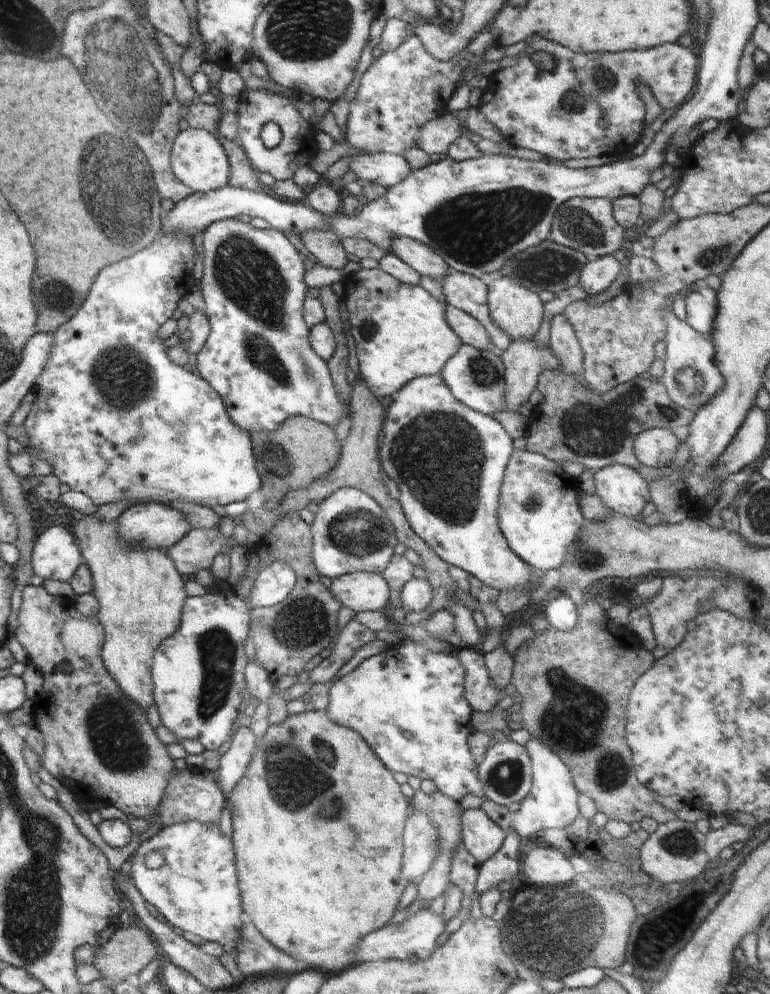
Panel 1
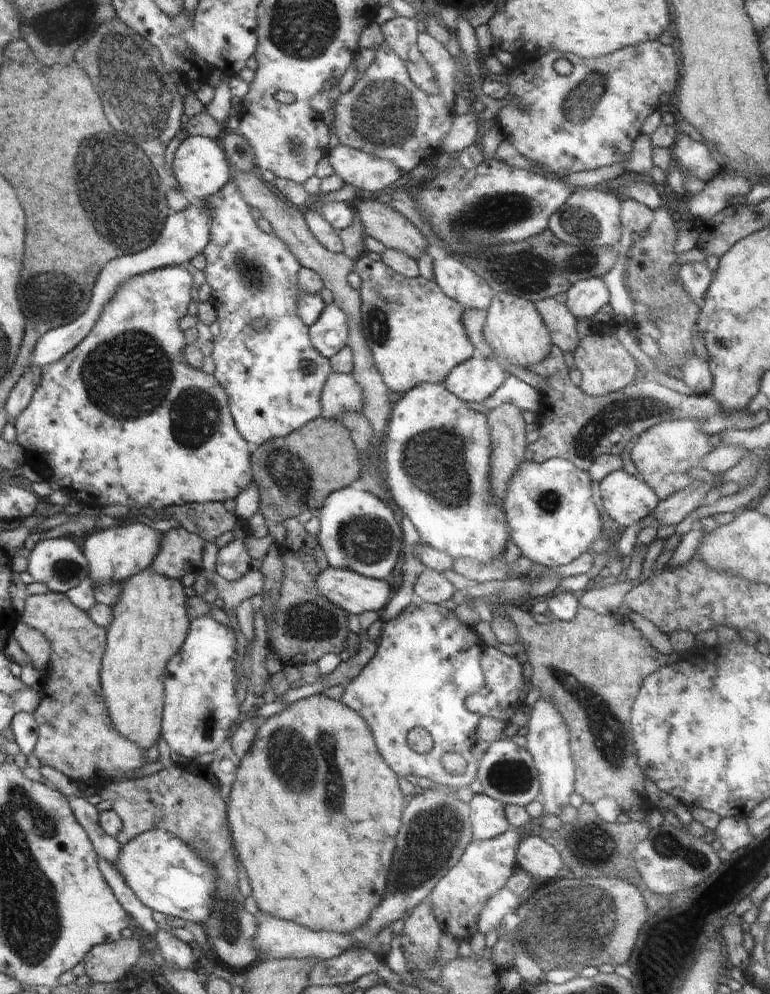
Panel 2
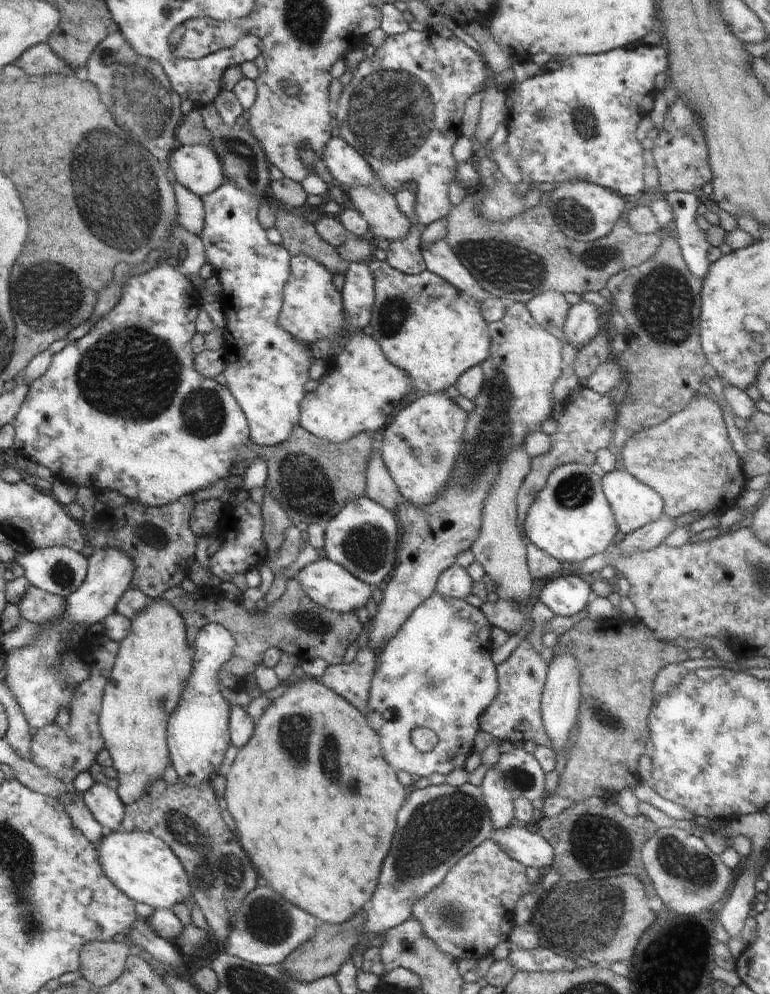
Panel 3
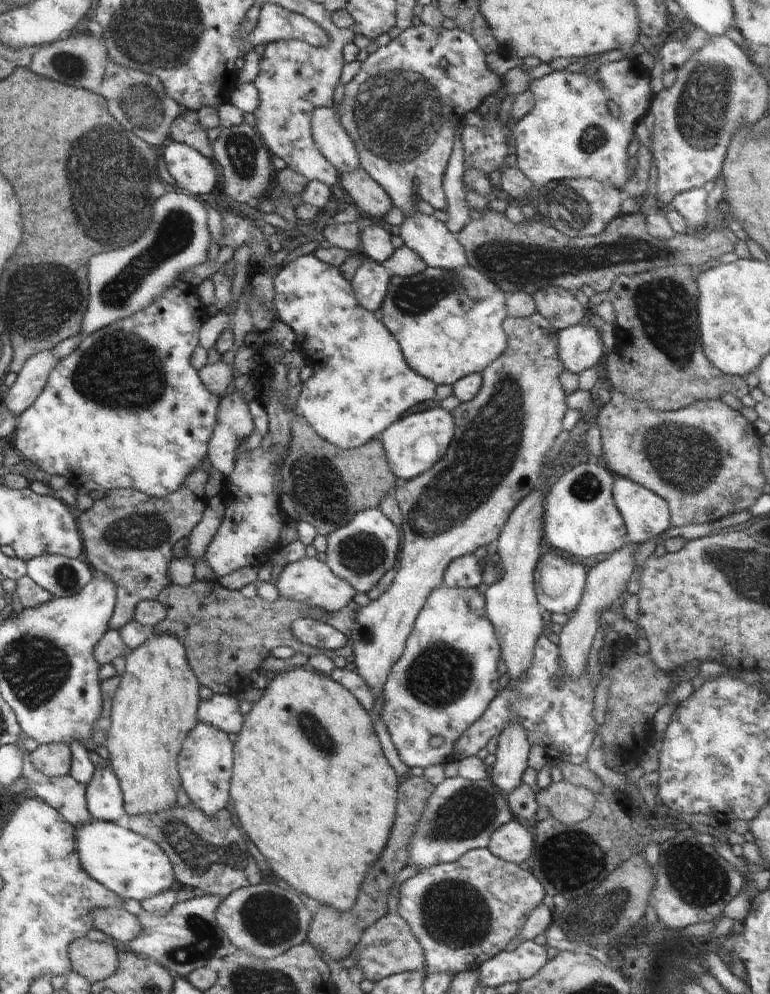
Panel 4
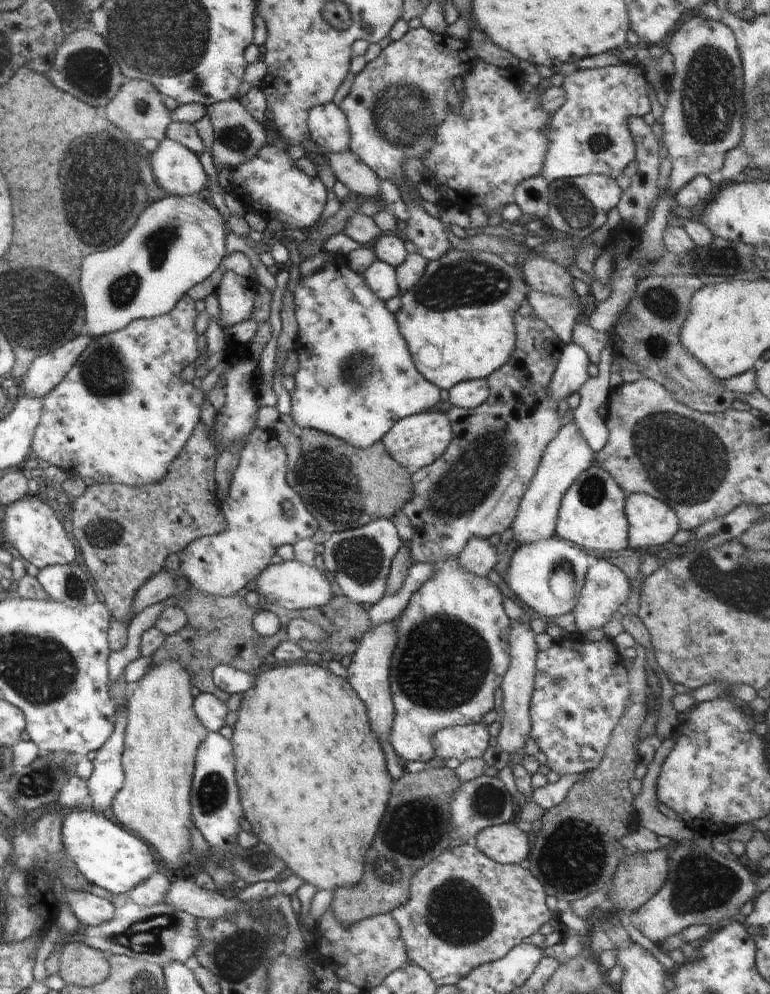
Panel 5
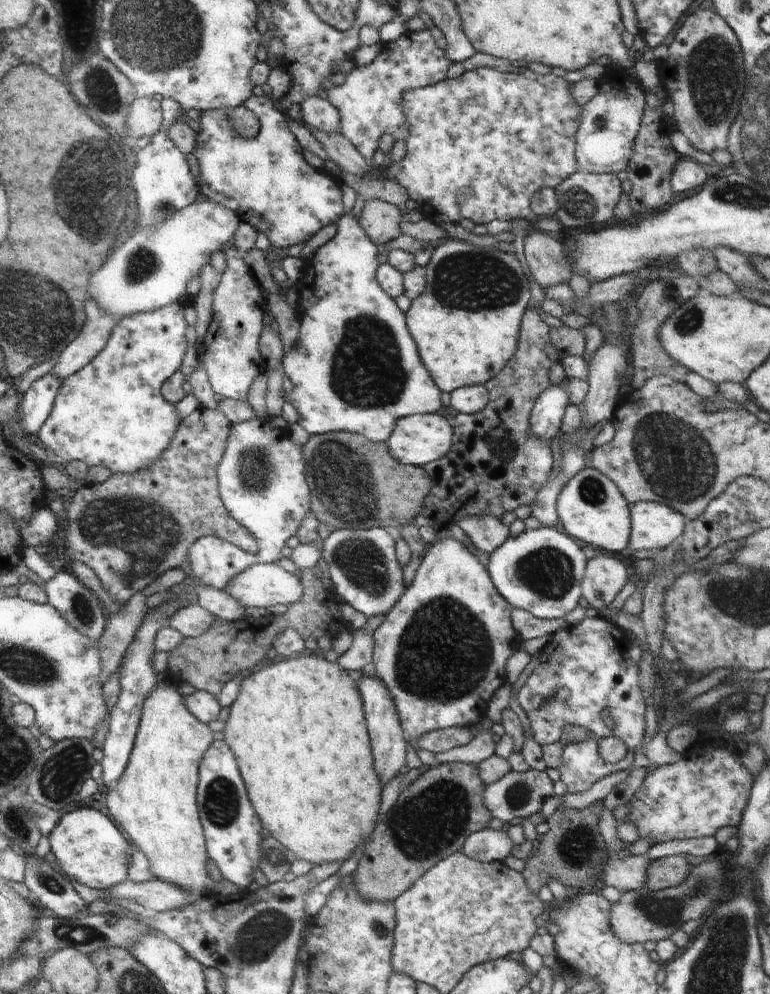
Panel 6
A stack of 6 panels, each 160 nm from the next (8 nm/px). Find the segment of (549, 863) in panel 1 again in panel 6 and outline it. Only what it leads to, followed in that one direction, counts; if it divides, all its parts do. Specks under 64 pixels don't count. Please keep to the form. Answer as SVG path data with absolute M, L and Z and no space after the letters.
M489 828L474 831L465 840L460 852L481 863L504 861L514 846L506 833L506 828L501 831Z

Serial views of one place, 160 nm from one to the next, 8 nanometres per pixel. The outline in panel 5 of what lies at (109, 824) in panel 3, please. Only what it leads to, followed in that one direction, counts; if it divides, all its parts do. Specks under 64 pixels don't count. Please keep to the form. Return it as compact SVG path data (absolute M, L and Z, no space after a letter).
M127 704L118 706L115 713L115 728L111 738L102 749L96 751L93 772L87 780L92 809L106 812L111 807L114 795L122 788L125 774L121 765L127 725Z

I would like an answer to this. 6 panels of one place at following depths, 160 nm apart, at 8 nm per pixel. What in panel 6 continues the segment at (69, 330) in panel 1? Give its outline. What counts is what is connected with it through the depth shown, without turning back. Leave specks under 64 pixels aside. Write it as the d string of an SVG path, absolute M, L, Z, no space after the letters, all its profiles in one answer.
M178 303L163 306L162 309L148 311L147 313L134 313L130 317L122 317L116 322L111 335L109 336L106 346L87 364L84 368L78 369L78 372L66 377L60 385L58 394L55 398L54 408L51 410L51 416L44 421L34 440L44 448L48 447L54 450L55 454L62 457L65 463L72 460L80 460L89 467L105 466L112 473L136 473L140 469L148 469L156 460L166 452L166 448L174 440L174 436L178 434L179 426L182 419L177 415L175 405L169 404L162 398L160 394L160 386L164 384L164 380L168 380L168 376L172 376L180 364L182 364L182 356L186 352L186 322L184 322L184 308Z

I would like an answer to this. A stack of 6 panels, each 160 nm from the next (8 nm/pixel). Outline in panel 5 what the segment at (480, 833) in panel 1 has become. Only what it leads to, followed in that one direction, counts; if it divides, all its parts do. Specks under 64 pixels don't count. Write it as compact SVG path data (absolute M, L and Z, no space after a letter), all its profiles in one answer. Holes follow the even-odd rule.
M574 420L562 424L556 436L548 443L531 483L520 501L518 514L510 526L514 531L512 539L518 542L518 547L536 539L550 538L555 534L559 506L564 493L570 488L573 480L595 463L595 455ZM512 623L509 639L511 644L510 666L501 682L504 719L499 718L501 729L497 736L497 747L504 752L524 752L524 740L530 737L532 725L532 694L534 688L534 673L536 672L537 646L535 634L530 625Z

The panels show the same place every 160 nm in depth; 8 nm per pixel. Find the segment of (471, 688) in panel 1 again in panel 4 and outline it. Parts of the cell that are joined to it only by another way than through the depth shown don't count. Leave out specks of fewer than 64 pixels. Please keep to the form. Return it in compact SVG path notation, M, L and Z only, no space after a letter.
M540 635L534 649L533 665L525 678L521 681L510 681L504 692L498 692L492 699L486 712L459 736L453 746L455 759L476 756L492 736L499 736L499 732L502 732L508 721L518 721L525 728L531 746L541 746L551 761L562 760L570 764L585 765L588 750L597 745L601 728L592 717L596 685L592 684L586 666L579 677L575 679L568 677L564 679L560 688L552 688L550 678L552 676L564 678L566 672L561 665L556 641Z

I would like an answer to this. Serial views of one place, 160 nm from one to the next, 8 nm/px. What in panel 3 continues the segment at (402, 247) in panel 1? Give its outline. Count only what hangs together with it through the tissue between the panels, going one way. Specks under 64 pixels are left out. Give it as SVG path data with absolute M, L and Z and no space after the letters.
M378 183L358 185L348 189L351 202L368 223L371 238L375 241L403 239L412 226L398 208L394 192Z

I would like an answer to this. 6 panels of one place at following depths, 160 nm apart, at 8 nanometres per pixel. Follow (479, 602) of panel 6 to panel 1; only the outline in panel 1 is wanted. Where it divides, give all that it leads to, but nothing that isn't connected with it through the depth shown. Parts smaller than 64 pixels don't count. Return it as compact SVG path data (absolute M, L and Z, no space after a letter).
M406 635L401 643L364 659L354 671L336 679L329 688L329 703L324 712L337 725L360 734L382 764L393 773L402 772L408 777L414 775L422 780L433 780L440 793L457 802L467 794L475 794L484 802L483 784L468 747L468 736L474 731L470 723L474 710L464 698L466 669L460 662L458 652L459 648L452 644L445 651L427 649Z

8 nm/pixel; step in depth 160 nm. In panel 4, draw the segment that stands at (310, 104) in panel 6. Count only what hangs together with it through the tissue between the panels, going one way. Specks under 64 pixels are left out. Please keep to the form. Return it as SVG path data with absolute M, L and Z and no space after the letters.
M335 106L313 110L311 127L316 148L339 174L360 167L358 151L340 124Z

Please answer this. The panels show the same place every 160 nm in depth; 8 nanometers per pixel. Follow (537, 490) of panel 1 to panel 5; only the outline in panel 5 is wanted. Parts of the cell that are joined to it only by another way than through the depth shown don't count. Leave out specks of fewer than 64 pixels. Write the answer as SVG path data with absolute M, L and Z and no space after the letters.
M599 464L588 467L562 497L555 534L574 546L598 552L618 552L629 546L629 522L625 513L627 495Z

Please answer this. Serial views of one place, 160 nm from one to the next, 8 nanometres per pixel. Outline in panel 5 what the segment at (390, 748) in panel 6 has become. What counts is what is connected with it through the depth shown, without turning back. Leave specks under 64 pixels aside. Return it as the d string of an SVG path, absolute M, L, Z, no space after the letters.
M397 617L392 623L384 623L377 627L368 629L362 636L360 646L352 654L351 664L347 668L347 681L352 685L352 688L356 691L358 698L364 702L364 706L367 710L367 717L372 726L371 731L375 734L375 737L381 741L389 740L391 738L391 730L395 717L395 706L392 702L392 693L390 690L390 659L392 651L395 649L397 643L397 636L395 630L395 622L399 619Z

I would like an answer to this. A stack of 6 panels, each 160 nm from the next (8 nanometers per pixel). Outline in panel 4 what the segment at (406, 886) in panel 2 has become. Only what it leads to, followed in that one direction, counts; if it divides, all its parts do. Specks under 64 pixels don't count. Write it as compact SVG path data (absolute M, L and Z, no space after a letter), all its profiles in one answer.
M460 776L448 777L435 786L427 800L424 812L409 841L407 866L418 864L419 871L438 863L457 861L470 849L488 846L491 834L514 818L504 796L490 779L466 780Z

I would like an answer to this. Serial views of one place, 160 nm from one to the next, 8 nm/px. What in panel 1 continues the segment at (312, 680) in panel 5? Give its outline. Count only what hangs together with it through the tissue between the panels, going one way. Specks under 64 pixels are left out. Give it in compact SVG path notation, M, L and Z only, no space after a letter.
M310 709L289 715L280 724L271 724L259 744L255 745L251 764L247 772L237 782L234 790L226 795L229 803L231 821L233 826L233 839L235 850L235 865L238 870L238 888L242 896L241 906L246 919L252 921L254 926L264 935L269 943L272 943L280 951L293 959L300 958L304 966L299 971L310 968L320 968L321 971L332 976L332 972L339 973L358 963L355 957L356 944L366 934L374 932L390 923L394 915L399 898L407 886L400 878L400 866L402 866L402 830L404 822L408 818L408 799L400 792L400 786L392 776L393 772L386 768L382 761L368 748L368 744L356 731L337 725L323 710Z

